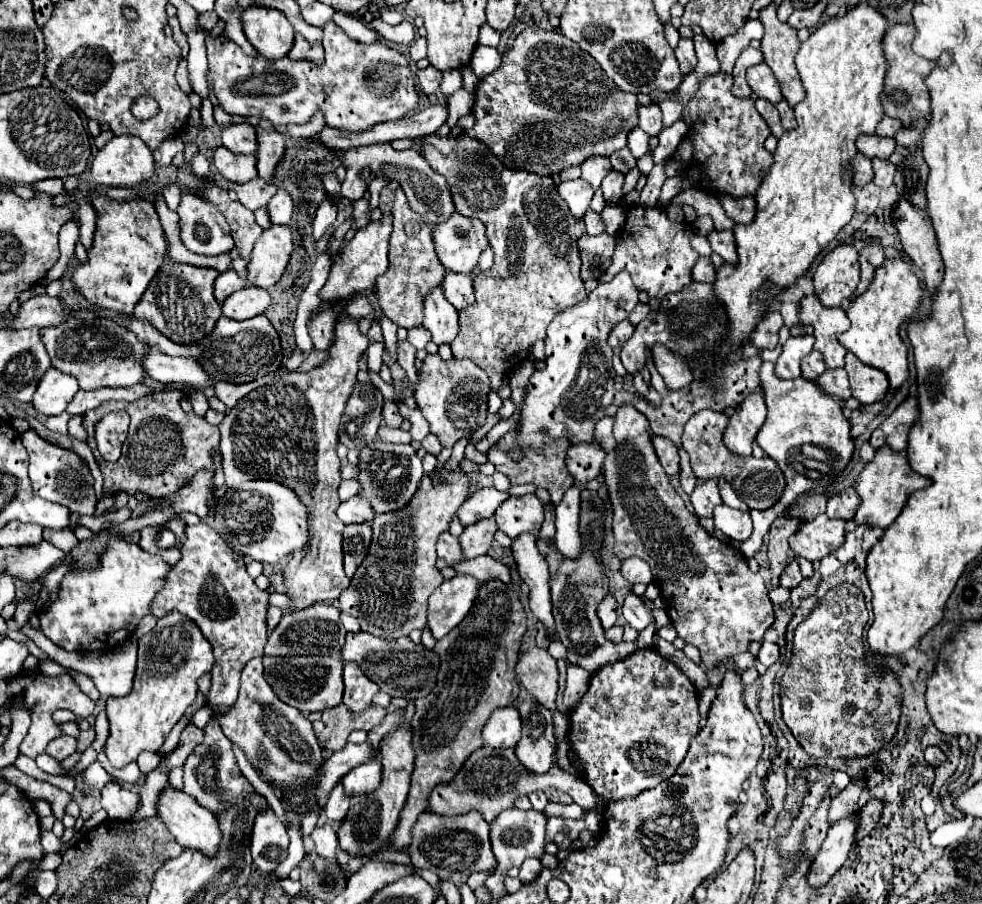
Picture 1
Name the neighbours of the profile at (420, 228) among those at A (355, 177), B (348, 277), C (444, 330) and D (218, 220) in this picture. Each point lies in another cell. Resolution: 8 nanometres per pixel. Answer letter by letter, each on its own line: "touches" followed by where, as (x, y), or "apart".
A: touches (413, 209)
B: touches (388, 253)
C: touches (424, 300)
D: apart

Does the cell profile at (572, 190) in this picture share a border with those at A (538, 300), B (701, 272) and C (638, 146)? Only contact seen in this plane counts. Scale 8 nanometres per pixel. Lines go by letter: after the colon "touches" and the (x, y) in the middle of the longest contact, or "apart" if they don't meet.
A: touches (567, 204)
B: apart
C: apart

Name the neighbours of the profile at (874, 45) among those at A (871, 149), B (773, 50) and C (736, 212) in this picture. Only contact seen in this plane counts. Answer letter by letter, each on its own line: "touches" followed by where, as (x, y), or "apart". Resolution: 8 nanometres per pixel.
A: touches (860, 136)
B: touches (799, 76)
C: touches (754, 216)

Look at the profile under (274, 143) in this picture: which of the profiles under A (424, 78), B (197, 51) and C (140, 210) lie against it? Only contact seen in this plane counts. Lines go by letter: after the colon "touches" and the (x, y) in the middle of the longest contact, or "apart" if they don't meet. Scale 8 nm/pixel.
A: apart
B: apart
C: apart

